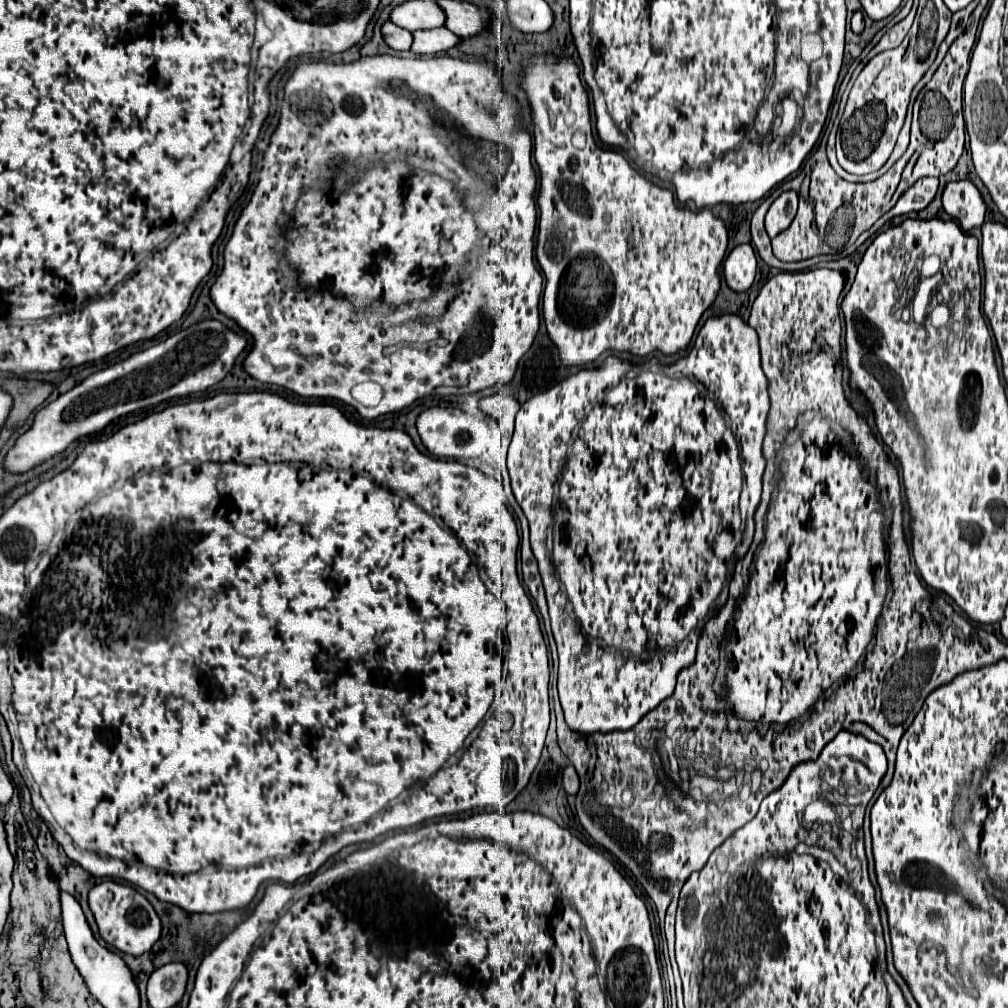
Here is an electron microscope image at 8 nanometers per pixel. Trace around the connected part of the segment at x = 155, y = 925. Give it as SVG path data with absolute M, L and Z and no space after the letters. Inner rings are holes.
M104 881L90 889L88 901L90 901L90 909L96 917L100 937L108 945L116 947L118 951L138 957L138 955L150 951L152 945L160 939L160 933L162 933L160 917L156 915L154 907L148 903L148 899L144 895L140 895L134 887L120 885L116 881Z

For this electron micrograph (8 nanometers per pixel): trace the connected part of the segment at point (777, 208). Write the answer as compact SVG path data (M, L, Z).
M796 191L782 193L768 209L766 213L766 231L770 239L774 239L778 233L782 233L794 219L798 207L798 195Z

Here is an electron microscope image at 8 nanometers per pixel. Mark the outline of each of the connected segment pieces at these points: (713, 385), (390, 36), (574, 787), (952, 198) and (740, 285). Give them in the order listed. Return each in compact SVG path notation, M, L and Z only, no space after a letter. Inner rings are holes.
M726 313L726 315L720 315L720 317L710 317L710 319L708 319L708 321L706 321L706 323L704 323L704 327L702 327L702 329L700 329L700 333L698 333L698 337L696 337L696 341L695 341L695 343L694 343L694 346L693 346L693 347L692 347L692 349L691 349L691 351L690 351L690 353L687 353L687 354L686 354L686 355L685 355L685 356L684 356L684 357L682 357L682 358L680 358L680 359L679 359L679 360L678 360L678 361L677 361L677 362L676 362L676 363L675 363L675 365L668 365L668 366L667 366L667 367L666 367L666 366L663 366L663 365L659 365L659 366L661 366L661 371L660 371L660 367L658 367L658 361L657 361L657 360L656 360L656 358L653 358L653 359L652 359L652 361L650 361L650 363L644 363L644 365L628 365L628 371L626 371L626 365L628 365L628 363L626 363L626 361L622 361L622 359L618 359L618 357L608 357L608 359L606 359L606 361L604 361L604 364L603 364L603 365L602 365L602 366L601 366L601 367L598 367L598 368L593 368L593 369L580 369L580 370L579 370L579 371L578 371L578 373L576 373L576 375L570 375L570 377L566 377L566 379L564 379L564 381L562 381L562 383L558 383L558 385L554 385L554 387L552 387L552 389L548 389L548 391L544 391L544 393L538 393L538 395L534 395L534 397L532 397L532 399L528 399L528 401L526 401L526 403L524 403L524 405L522 405L522 407L520 407L520 411L518 411L518 415L516 415L516 429L514 429L514 437L512 437L512 443L510 443L510 445L509 445L509 449L508 449L508 454L507 454L507 469L508 469L508 473L509 473L509 475L510 475L510 481L512 481L512 493L514 493L514 497L515 497L515 499L516 499L516 501L518 501L518 505L520 505L520 507L522 507L522 511L524 511L524 515L526 515L526 519L528 519L528 523L530 523L530 543L532 543L532 551L534 551L534 557L536 557L536 561L538 561L538 569L540 569L540 575L542 575L542 583L544 583L544 589L546 589L546 601L548 601L548 611L550 611L550 621L552 621L552 633L554 633L554 639L555 639L555 642L556 642L556 645L557 645L557 652L558 652L558 660L559 660L559 666L558 666L558 680L557 680L557 688L558 688L558 694L559 694L559 700L560 700L560 703L561 703L561 706L562 706L562 709L564 709L564 717L566 717L566 723L568 723L568 727L570 727L570 729L572 729L572 731L576 731L576 733L584 733L584 735L594 735L594 733L612 733L612 731L628 731L628 729L632 729L632 727L634 727L634 725L636 725L636 723L638 723L638 721L640 721L640 719L642 719L642 717L644 717L644 715L646 715L646 713L648 713L648 711L652 711L652 709L654 709L654 707L658 707L658 705L660 705L660 703L662 703L662 701L664 701L664 699L668 699L668 697L670 697L670 695L672 695L672 693L674 693L674 687L676 687L676 677L678 677L678 673L680 673L680 671L682 671L682 669L684 669L684 667L690 667L690 665L692 665L692 663L694 663L694 659L696 659L696 651L697 651L697 644L698 644L698 637L700 637L700 633L702 633L702 627L698 627L698 623L700 623L700 621L702 621L702 623L704 623L704 621L706 621L706 619L708 619L708 613L710 613L710 609L712 609L712 605L714 605L714 603L716 603L716 599L718 599L718 595L719 595L719 601L720 601L720 602L719 602L719 605L720 605L720 606L723 606L723 605L724 605L724 604L725 604L725 603L726 603L726 601L727 601L727 599L728 599L728 594L729 594L729 591L728 591L728 586L724 586L724 583L726 583L726 579L728 579L728 561L730 561L730 559L732 559L732 557L734 557L734 551L736 551L736 547L738 547L738 545L740 545L740 543L742 543L742 519L740 519L740 509L738 509L738 499L740 499L740 491L742 491L742 485L744 485L744 483L746 483L746 486L747 486L747 487L748 487L748 493L750 493L750 507L748 507L748 529L754 529L754 525L752 525L752 523L754 523L754 521L752 521L752 517L754 517L754 511L756 511L756 507L758 507L758 505L760 505L760 495L762 495L762 475L764 475L764 467L766 467L766 459L764 459L764 455L762 455L762 441L764 441L764 435L766 435L766 419L768 419L768 411L770 411L770 397L768 397L768 379L766 379L766 375L764 375L764 371L762 371L762 363L760 363L760 345L758 345L758 333L756 333L756 331L754 331L754 329L752 329L752 327L750 327L750 325L748 325L748 323L746 323L746 321L744 321L744 319L742 319L742 317L740 317L740 315L730 315L730 313ZM595 399L598 399L598 400L599 400L599 401L598 401L598 403L596 403L596 405L594 405L594 407L592 407L592 409L590 409L590 413L588 413L588 415L586 415L586 417L584 417L584 421L582 421L582 423L580 423L580 419L582 419L582 411L584 411L584 407L586 407L586 405L588 405L588 403L590 403L590 402L592 402L592 400L595 400ZM708 407L709 407L709 409L710 409L710 408L711 408L711 409L720 409L720 411L721 411L721 412L723 412L723 413L726 413L726 414L728 414L728 415L730 415L730 421L732 421L732 425L730 425L730 429L732 429L732 439L734 439L734 441L730 441L730 443L728 443L728 441L724 441L724 439L718 439L718 427L716 427L716 425L712 425L712 423L710 423L710 421L712 421L712 415L710 415L710 417L709 417L709 415L708 415L708 413L706 413L706 409L708 409ZM578 423L580 423L580 429L578 429L578 435L576 435L576 437L574 437L574 439L572 439L572 447L570 447L570 451L568 451L568 443L570 443L570 433L572 433L572 429L574 429L574 427L576 427L576 425L578 425ZM560 471L562 471L562 479L560 479L560 495L558 495L558 503L556 503L556 505L554 505L554 489L552 489L552 485L554 485L554 481L556 481L556 475L558 475L558 473L560 473ZM553 524L554 524L554 531L552 531L552 537L554 537L554 551L552 551L552 559L554 559L554 567L556 567L556 573L558 573L558 577L560 577L560 581L562 581L562 585L564 585L564 589L566 589L566 595L568 595L568 599L570 599L570 603L572 603L572 607L574 607L574 613L576 613L576 619L578 619L578 623L580 623L580 627L582 627L582 631L580 631L580 627L578 627L578 623L576 623L576 619L574 619L574 617L572 617L572 615L570 615L570 613L568 613L568 611L566 611L566 595L564 595L564 593L562 593L562 591L560 591L560 585L558 585L558 579L556 579L556 573L554 573L554 567L552 567L552 559L550 559L550 553L548 553L548 550L547 550L547 547L546 547L546 539L547 539L547 534L548 534L548 533L547 533L547 532L548 532L548 531L547 531L547 529L548 529L548 528L553 528Z
M386 21L382 25L382 37L396 51L408 51L410 45L412 45L412 33L406 31L406 29L402 29L402 27L396 27L390 21Z
M572 765L564 767L564 771L562 771L562 783L564 783L566 793L574 795L578 791L578 775L576 775L576 769Z
M950 181L942 191L942 207L954 217L964 231L980 227L984 223L986 205L980 191L970 181Z
M736 245L722 263L722 273L732 291L748 291L756 277L756 255L752 245Z

